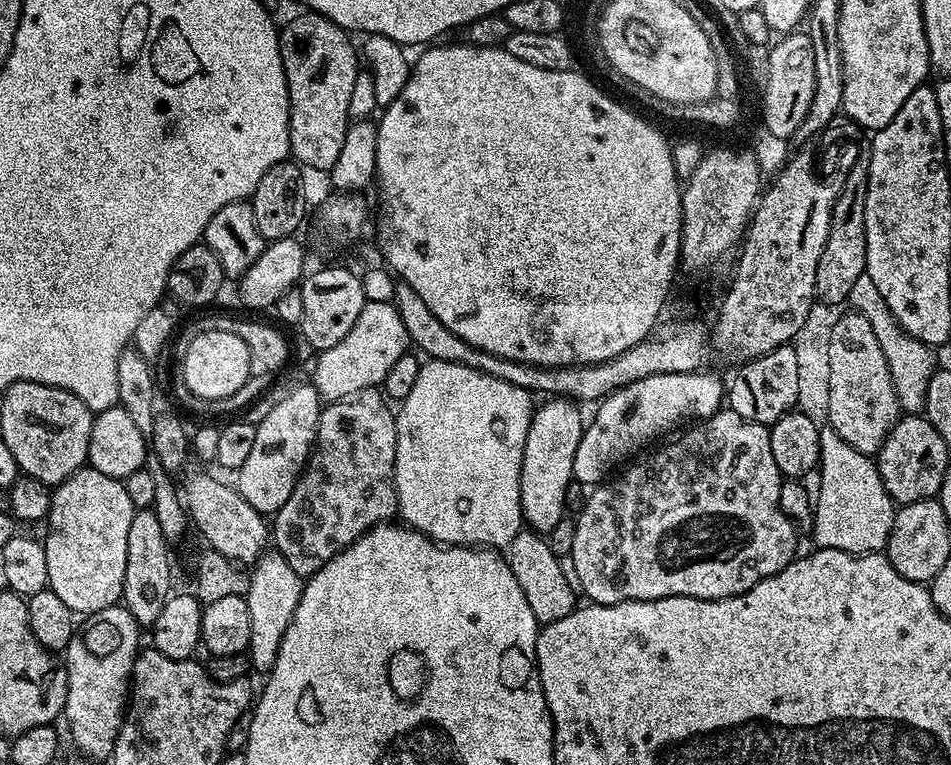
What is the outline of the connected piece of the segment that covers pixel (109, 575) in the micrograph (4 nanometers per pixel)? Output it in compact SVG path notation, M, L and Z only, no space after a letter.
M90 466L80 468L70 474L70 478L55 485L46 521L48 533L44 536L42 567L47 587L51 588L54 594L58 594L58 598L62 598L66 606L70 606L72 613L91 614L121 603L126 574L126 534L130 534L133 511L124 481L98 474L98 470Z

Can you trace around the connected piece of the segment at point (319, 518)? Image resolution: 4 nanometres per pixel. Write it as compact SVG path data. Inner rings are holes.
M379 387L358 390L346 398L325 403L323 407L321 407L320 421L316 427L316 442L312 449L312 455L308 461L308 467L306 471L300 475L300 481L294 486L294 494L290 494L290 498L286 498L286 506L282 506L275 512L274 519L270 524L271 543L274 545L275 551L280 552L282 558L286 558L286 562L290 562L294 574L298 574L305 578L313 576L319 568L326 566L326 562L330 562L330 558L334 558L339 552L349 548L364 532L370 531L376 524L383 524L391 521L393 517L397 515L396 412L393 411L393 409L388 409L388 407L390 407L389 401Z

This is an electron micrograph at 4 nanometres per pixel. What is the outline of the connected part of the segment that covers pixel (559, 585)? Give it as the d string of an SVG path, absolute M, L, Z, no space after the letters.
M529 528L517 529L504 550L504 556L539 625L566 618L578 606L577 591L570 586L567 571L561 566L561 559L550 550L543 535Z

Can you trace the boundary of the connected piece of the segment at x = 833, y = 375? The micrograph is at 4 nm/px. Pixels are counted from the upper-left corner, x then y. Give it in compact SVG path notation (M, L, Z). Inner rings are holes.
M847 311L837 315L830 335L829 414L826 424L838 434L838 438L842 438L842 442L848 444L853 453L868 458L879 452L888 431L900 419L902 409L886 357L878 346L874 326L866 322L861 312Z

